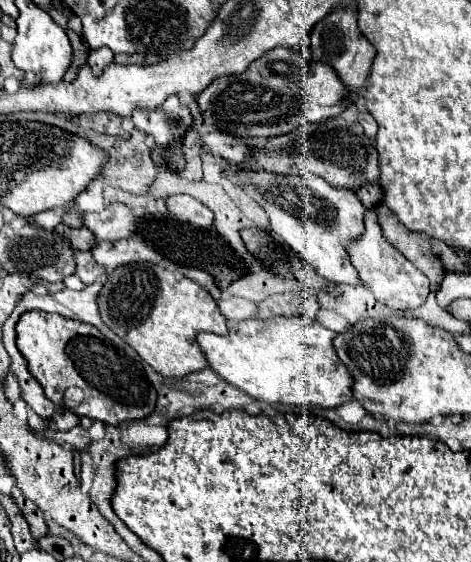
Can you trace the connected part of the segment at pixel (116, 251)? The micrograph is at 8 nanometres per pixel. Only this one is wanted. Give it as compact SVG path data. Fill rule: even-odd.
M141 237L119 239L119 241L97 241L95 247L91 249L91 255L107 271L121 267L123 263L137 263L137 261L157 263L161 259L161 255L153 247L149 247Z

